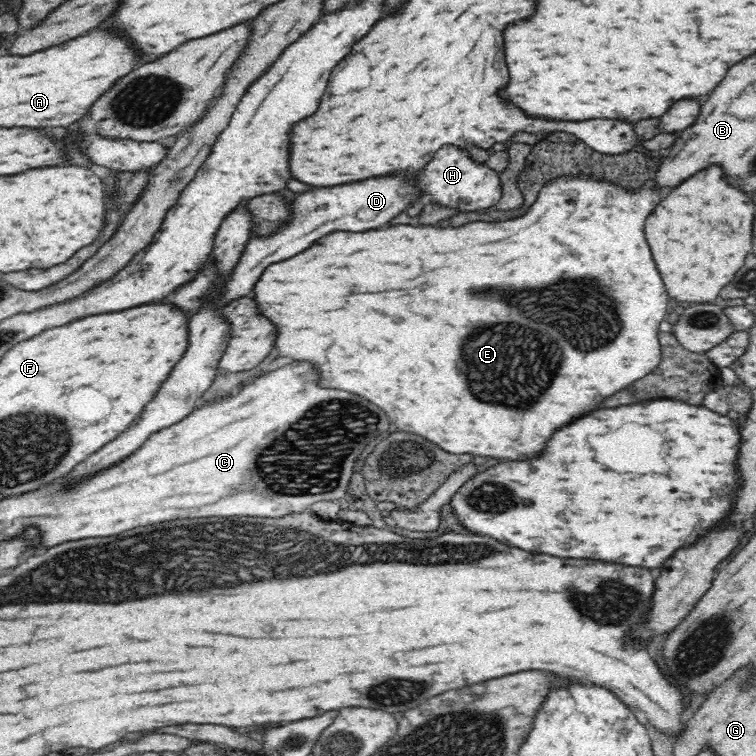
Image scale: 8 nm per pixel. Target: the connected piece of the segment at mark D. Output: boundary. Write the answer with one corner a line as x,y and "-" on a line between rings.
392,174
388,178
370,178
364,182
352,182
344,186
332,186
332,188
314,187
308,192
298,193
291,201
292,220
283,227
278,227
273,233
249,238
244,252
233,268
234,272
229,276
230,280
224,288
224,296
220,298
220,302
228,304
236,298
248,296
268,264
296,256
298,252
310,248
316,240
330,234
332,230
364,232
370,228
384,226
394,216
406,211
415,198
420,197
418,192
421,190
418,187
416,178
406,180
404,174

